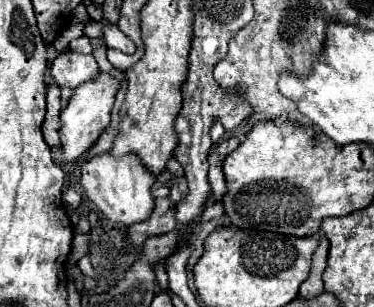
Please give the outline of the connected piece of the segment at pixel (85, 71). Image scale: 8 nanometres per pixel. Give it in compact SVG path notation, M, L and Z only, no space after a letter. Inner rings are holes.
M57 55L51 63L51 77L59 87L75 91L81 83L99 77L99 65L93 55Z

